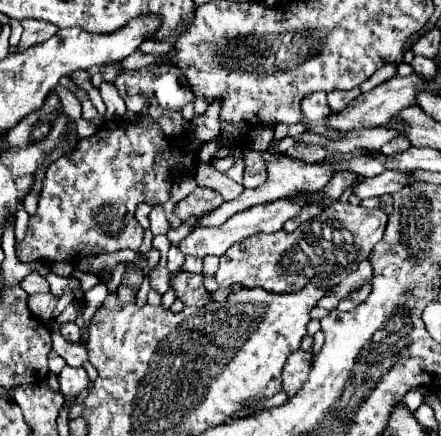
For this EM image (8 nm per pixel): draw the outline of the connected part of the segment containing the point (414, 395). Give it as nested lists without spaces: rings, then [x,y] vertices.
[[[419,386],[410,390],[403,398],[403,403],[409,410],[415,411],[423,403],[423,387]]]

